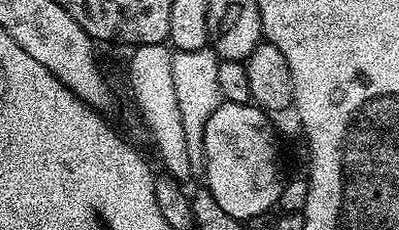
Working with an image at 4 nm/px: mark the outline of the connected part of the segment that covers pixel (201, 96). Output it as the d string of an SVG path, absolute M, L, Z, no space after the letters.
M214 50L175 51L171 56L174 92L177 93L178 108L181 109L182 128L185 131L186 150L189 153L189 169L192 176L203 177L207 173L205 161L205 125L219 104L223 102L221 89L217 85L219 56Z

